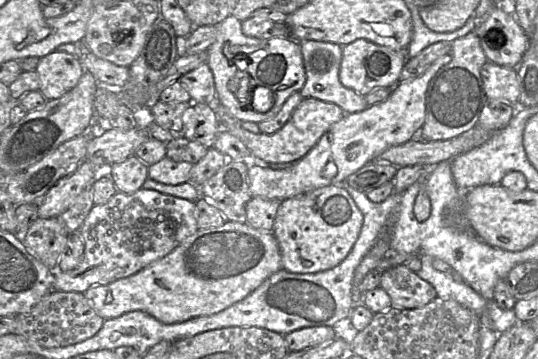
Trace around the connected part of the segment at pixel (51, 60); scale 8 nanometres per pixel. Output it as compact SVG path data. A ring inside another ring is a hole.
M55 50L40 58L36 72L40 79L39 91L47 100L53 100L71 91L85 69L75 55Z

